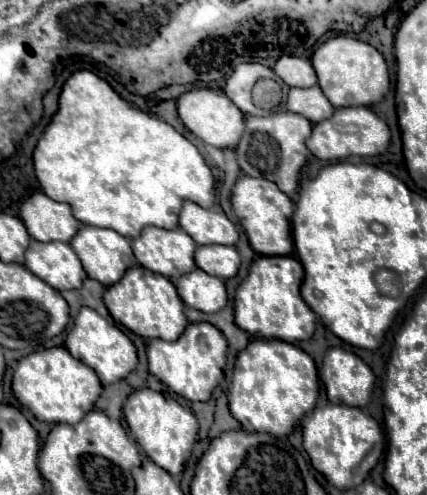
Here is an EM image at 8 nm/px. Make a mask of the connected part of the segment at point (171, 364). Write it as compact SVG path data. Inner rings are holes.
M210 322L188 324L184 334L174 342L166 342L160 338L154 338L148 342L148 370L178 396L184 396L190 402L194 402L194 400L204 402L210 398L212 390L224 377L226 354L226 338L216 326L212 326ZM198 338L202 340L198 340Z

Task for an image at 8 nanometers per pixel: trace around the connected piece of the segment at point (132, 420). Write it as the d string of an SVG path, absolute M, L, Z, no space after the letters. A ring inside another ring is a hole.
M136 390L130 394L130 398L124 404L124 418L130 426L130 432L134 434L140 448L146 452L146 456L170 472L172 476L180 474L184 470L184 462L188 460L192 446L198 438L198 424L192 410L184 408L180 402L176 402L172 396L154 392L154 390Z

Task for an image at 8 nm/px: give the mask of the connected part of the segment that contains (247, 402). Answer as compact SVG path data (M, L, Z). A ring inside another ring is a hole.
M252 340L236 356L228 404L232 416L248 432L286 436L294 424L314 408L318 398L318 372L314 360L298 346L284 340Z

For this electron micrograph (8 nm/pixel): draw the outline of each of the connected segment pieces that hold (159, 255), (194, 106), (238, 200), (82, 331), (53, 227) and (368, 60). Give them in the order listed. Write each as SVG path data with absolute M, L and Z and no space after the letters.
M148 226L132 240L132 252L138 264L170 280L196 268L194 250L196 242L182 228L164 230Z
M194 88L194 90L184 92L176 100L176 106L178 106L178 114L184 126L192 134L196 134L200 140L216 148L236 148L244 132L244 112L240 112L240 108L236 108L236 104L232 104L232 100L228 100L224 92L208 90L208 88Z
M242 176L236 180L232 188L232 208L234 214L238 216L240 224L244 226L250 246L262 254L262 256L288 256L294 250L292 244L292 230L290 230L290 218L294 212L292 200L276 188L270 180L264 178L252 178L252 176Z
M80 308L78 316L74 318L74 326L68 332L64 344L68 352L80 362L84 362L86 366L90 366L102 382L118 382L126 378L138 364L136 346L132 344L132 340L116 324L108 322L92 308Z
M34 192L28 200L24 200L20 218L26 224L28 234L40 242L70 242L80 228L70 206L48 198L44 192Z
M340 34L340 36L326 40L314 52L312 66L318 74L320 88L324 90L324 94L328 96L328 100L336 108L370 106L374 102L380 102L390 86L388 66L384 62L384 56L368 42L362 42L358 38L350 38L346 34Z

